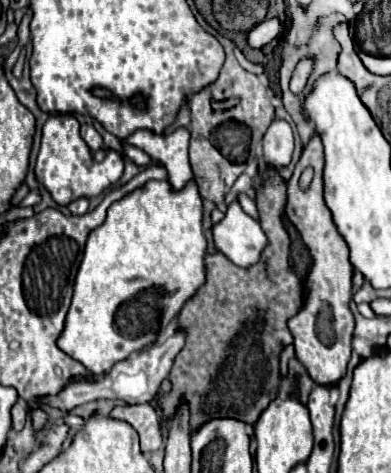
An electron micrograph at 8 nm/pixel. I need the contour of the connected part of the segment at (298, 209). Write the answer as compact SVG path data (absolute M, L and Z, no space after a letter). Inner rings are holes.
M318 135L310 139L304 147L302 157L294 169L294 175L288 183L288 203L286 215L300 231L302 241L310 249L312 255L312 271L306 279L306 305L288 321L288 327L294 335L294 347L298 361L306 367L308 375L318 383L332 387L346 375L346 365L350 361L350 339L354 331L354 317L350 313L350 299L352 299L352 263L348 259L348 245L344 237L338 233L332 213L324 203L324 183L322 183L322 169L324 169L324 153L322 141ZM306 167L314 167L314 181L308 191L298 187L298 179Z

